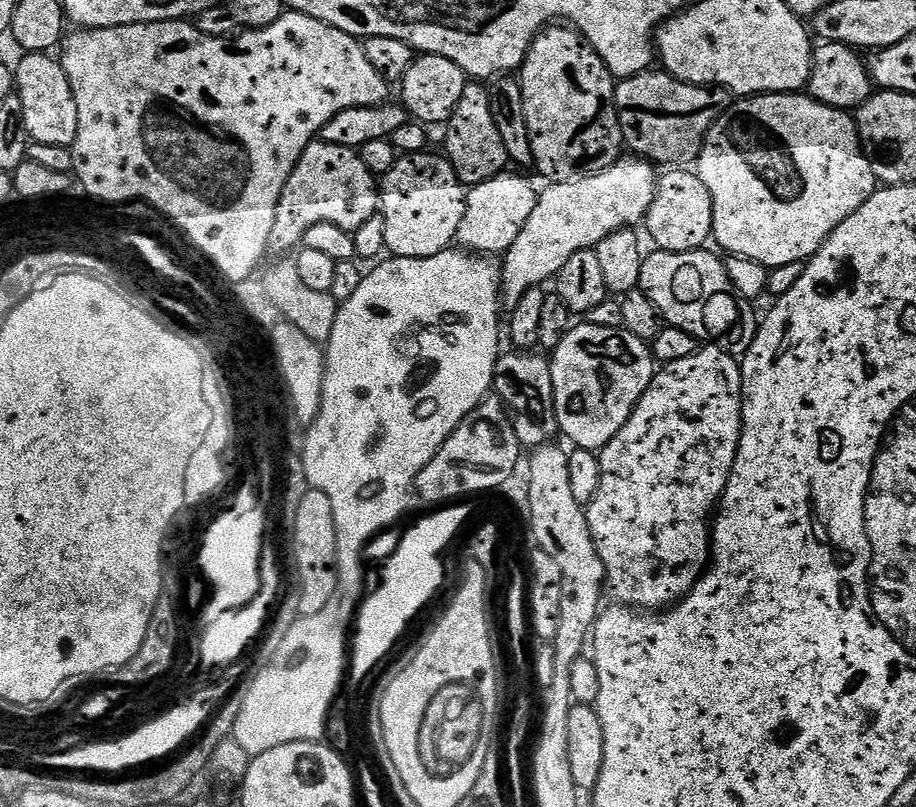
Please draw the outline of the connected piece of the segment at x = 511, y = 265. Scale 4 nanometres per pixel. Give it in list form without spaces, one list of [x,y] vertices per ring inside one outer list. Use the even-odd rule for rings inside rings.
[[[628,154],[616,160],[606,170],[593,172],[587,176],[578,176],[575,180],[561,180],[547,185],[545,192],[541,191],[536,197],[534,214],[526,218],[526,226],[522,226],[522,234],[514,238],[514,246],[510,246],[502,256],[500,269],[500,290],[502,304],[505,309],[511,310],[522,302],[522,294],[526,294],[532,288],[547,285],[578,254],[587,248],[595,249],[602,238],[610,238],[623,228],[632,228],[636,223],[647,217],[650,206],[654,202],[658,172],[649,161],[635,155]]]

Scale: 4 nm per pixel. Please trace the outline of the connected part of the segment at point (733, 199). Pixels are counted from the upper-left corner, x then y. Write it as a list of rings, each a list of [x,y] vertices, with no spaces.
[[[761,94],[737,99],[727,112],[718,117],[708,132],[708,137],[704,140],[704,149],[700,152],[700,159],[695,161],[694,171],[702,178],[706,190],[710,190],[710,198],[714,206],[712,240],[717,244],[715,247],[728,256],[741,256],[753,260],[769,270],[778,266],[790,266],[790,262],[811,261],[814,253],[828,241],[832,231],[842,222],[846,222],[846,218],[854,214],[858,206],[866,203],[878,187],[872,163],[869,162],[868,155],[864,153],[864,148],[860,144],[855,119],[847,111],[819,104],[807,94]]]

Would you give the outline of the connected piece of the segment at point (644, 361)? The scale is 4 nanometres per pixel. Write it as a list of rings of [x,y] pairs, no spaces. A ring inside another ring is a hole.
[[[587,322],[577,323],[566,334],[566,338],[562,338],[562,342],[551,349],[550,363],[559,431],[563,435],[565,432],[573,440],[571,443],[575,447],[593,450],[606,447],[614,434],[622,430],[658,371],[658,361],[645,341],[634,338],[634,334],[630,334],[625,328],[603,328]]]

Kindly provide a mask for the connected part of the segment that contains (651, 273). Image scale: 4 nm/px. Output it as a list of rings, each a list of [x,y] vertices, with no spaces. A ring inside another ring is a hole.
[[[649,251],[642,262],[639,291],[644,292],[646,298],[650,298],[650,302],[654,302],[654,306],[658,306],[661,316],[664,317],[665,325],[678,330],[686,330],[686,334],[690,334],[695,340],[707,342],[709,345],[722,349],[723,352],[729,352],[730,355],[740,358],[743,357],[744,351],[752,345],[756,337],[758,312],[756,316],[755,310],[752,309],[755,307],[749,301],[743,300],[738,294],[738,290],[734,290],[728,277],[725,261],[715,251],[712,251],[713,253],[708,251]]]

